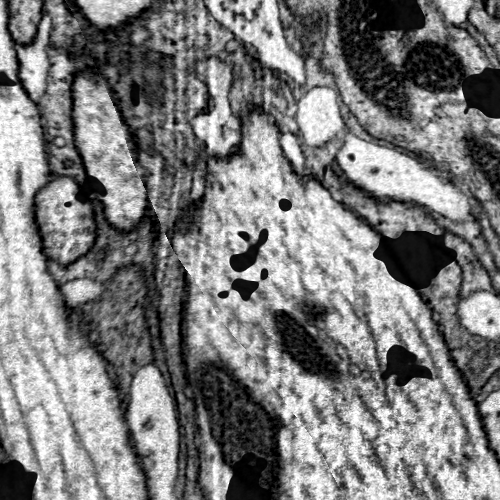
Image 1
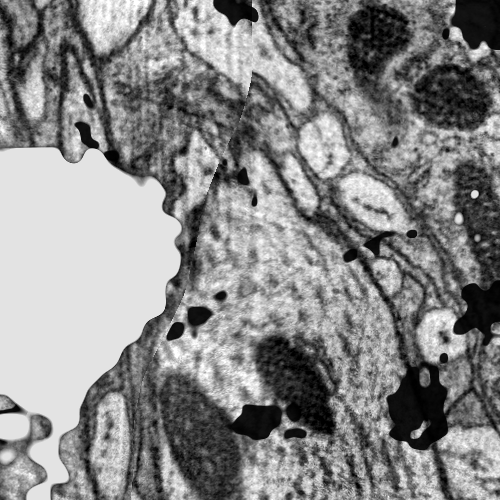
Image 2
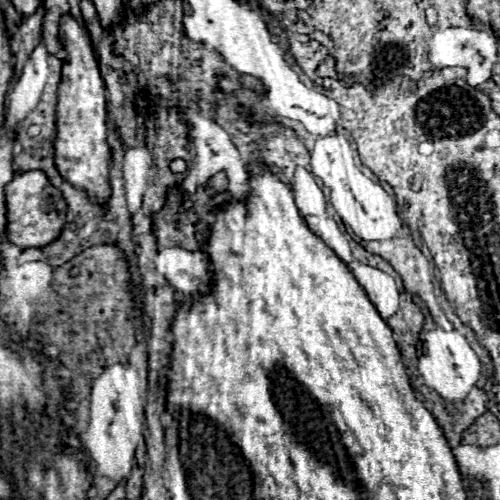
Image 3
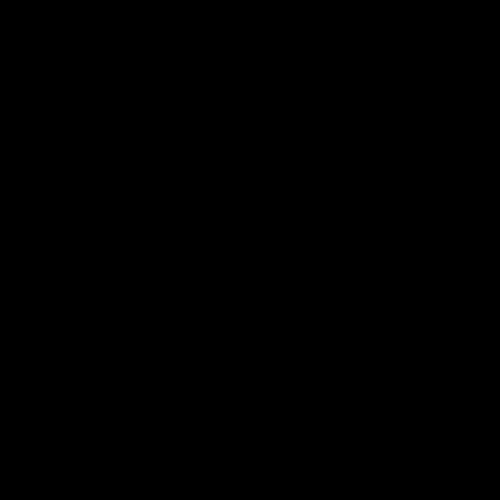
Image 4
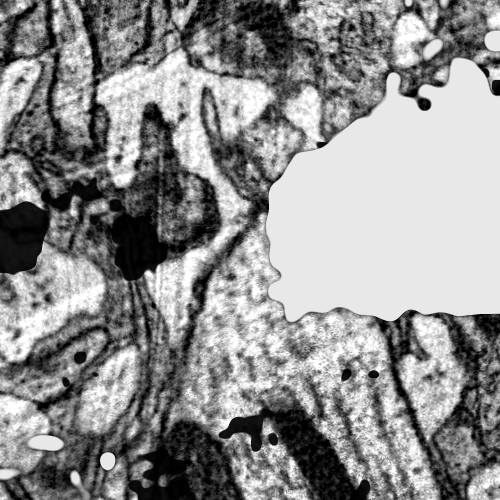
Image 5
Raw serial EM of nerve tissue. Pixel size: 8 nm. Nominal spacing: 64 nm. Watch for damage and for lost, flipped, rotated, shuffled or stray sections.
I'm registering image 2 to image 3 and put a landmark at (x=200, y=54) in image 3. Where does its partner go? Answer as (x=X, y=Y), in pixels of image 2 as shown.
(x=187, y=56)

